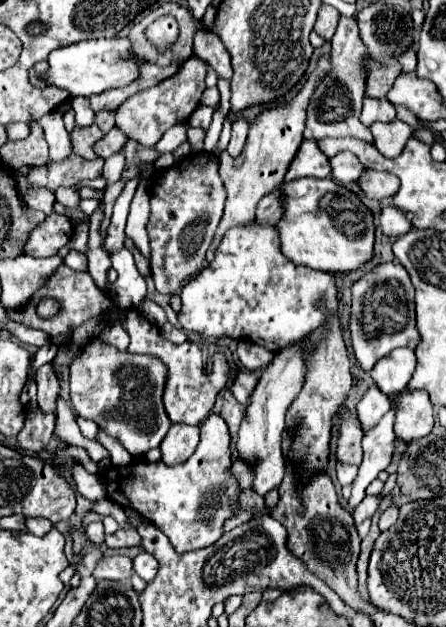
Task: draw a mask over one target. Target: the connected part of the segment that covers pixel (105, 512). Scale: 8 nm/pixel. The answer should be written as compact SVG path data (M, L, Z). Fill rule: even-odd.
M102 499L102 501L96 501L94 503L94 507L92 507L92 511L94 513L98 513L100 517L114 517L116 521L118 521L118 525L120 527L128 527L128 523L126 523L126 515L124 515L124 509L122 507L118 507L116 503L112 503L110 499Z

